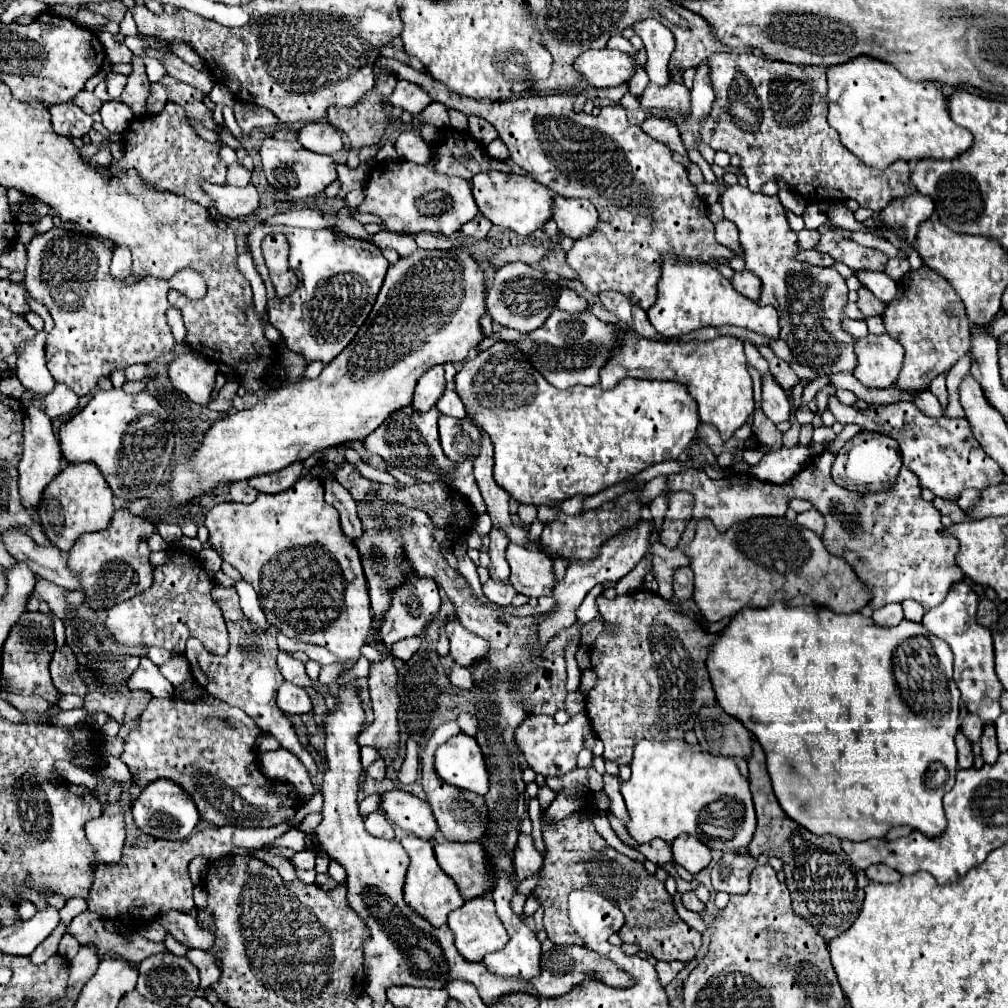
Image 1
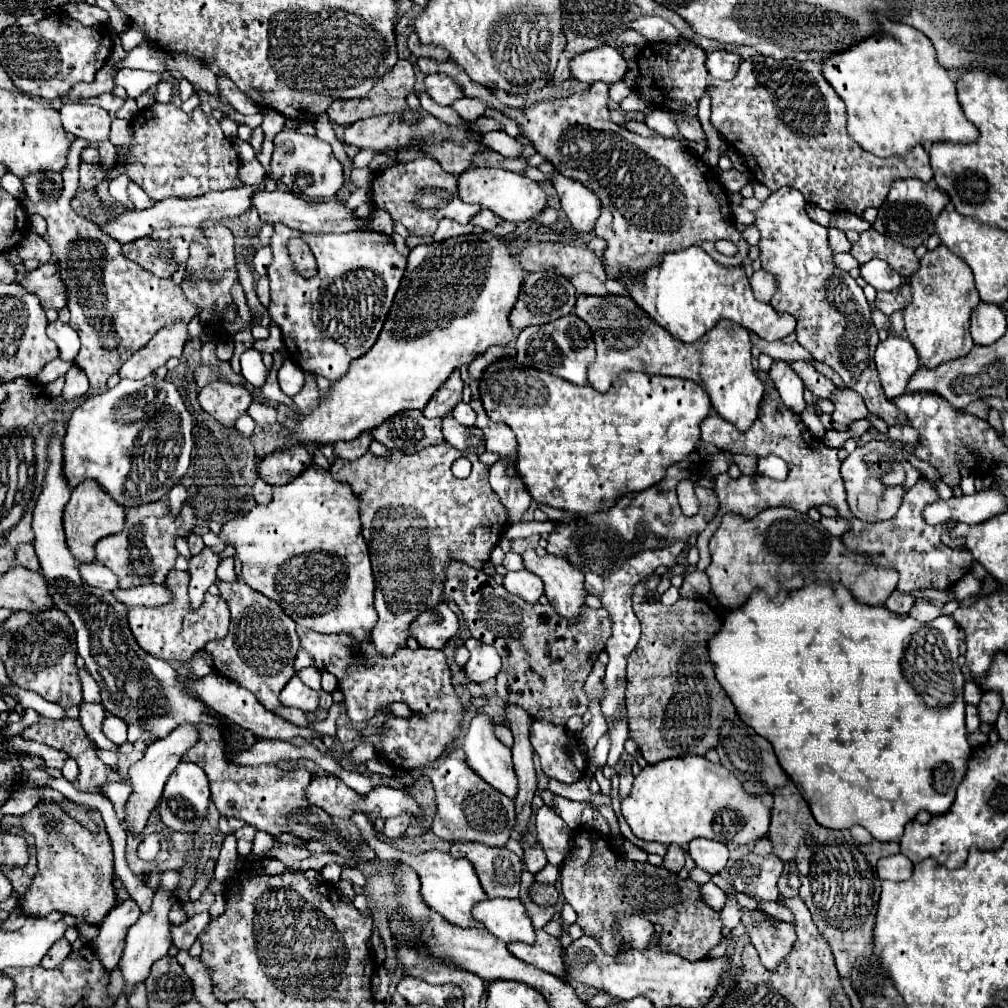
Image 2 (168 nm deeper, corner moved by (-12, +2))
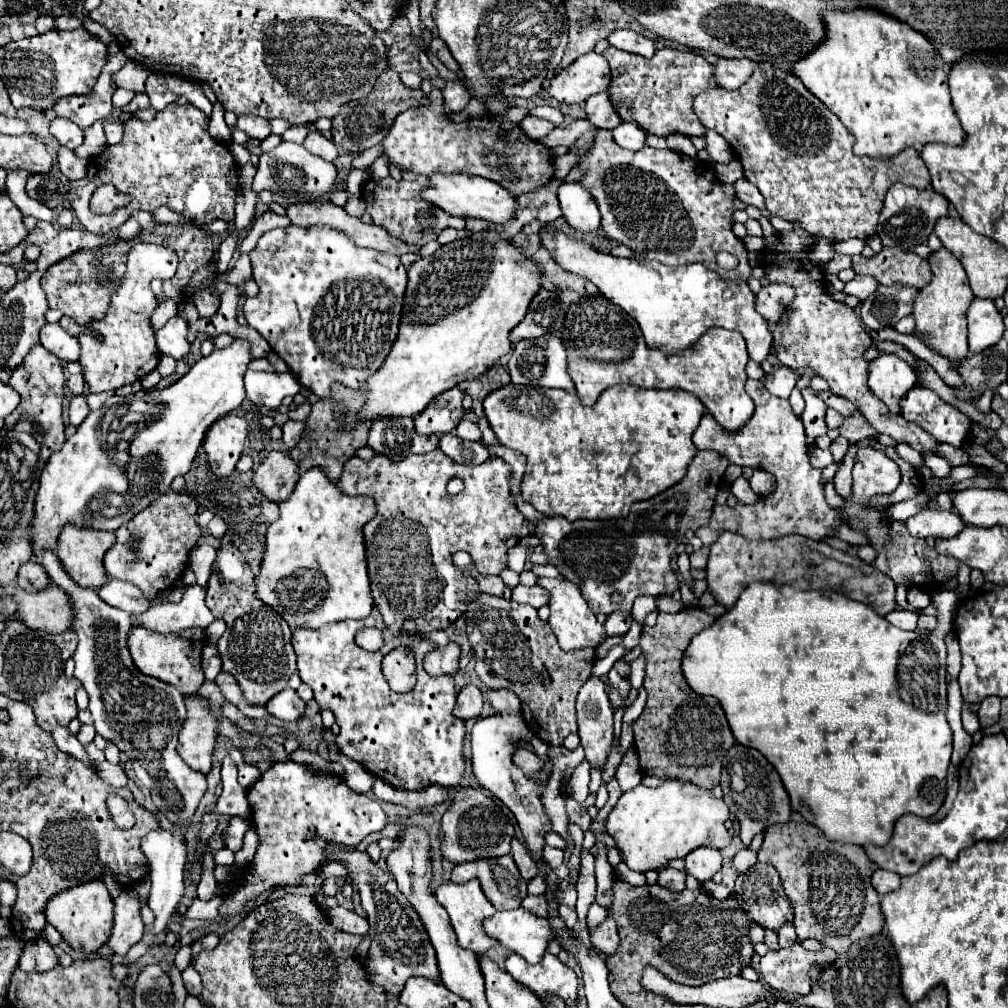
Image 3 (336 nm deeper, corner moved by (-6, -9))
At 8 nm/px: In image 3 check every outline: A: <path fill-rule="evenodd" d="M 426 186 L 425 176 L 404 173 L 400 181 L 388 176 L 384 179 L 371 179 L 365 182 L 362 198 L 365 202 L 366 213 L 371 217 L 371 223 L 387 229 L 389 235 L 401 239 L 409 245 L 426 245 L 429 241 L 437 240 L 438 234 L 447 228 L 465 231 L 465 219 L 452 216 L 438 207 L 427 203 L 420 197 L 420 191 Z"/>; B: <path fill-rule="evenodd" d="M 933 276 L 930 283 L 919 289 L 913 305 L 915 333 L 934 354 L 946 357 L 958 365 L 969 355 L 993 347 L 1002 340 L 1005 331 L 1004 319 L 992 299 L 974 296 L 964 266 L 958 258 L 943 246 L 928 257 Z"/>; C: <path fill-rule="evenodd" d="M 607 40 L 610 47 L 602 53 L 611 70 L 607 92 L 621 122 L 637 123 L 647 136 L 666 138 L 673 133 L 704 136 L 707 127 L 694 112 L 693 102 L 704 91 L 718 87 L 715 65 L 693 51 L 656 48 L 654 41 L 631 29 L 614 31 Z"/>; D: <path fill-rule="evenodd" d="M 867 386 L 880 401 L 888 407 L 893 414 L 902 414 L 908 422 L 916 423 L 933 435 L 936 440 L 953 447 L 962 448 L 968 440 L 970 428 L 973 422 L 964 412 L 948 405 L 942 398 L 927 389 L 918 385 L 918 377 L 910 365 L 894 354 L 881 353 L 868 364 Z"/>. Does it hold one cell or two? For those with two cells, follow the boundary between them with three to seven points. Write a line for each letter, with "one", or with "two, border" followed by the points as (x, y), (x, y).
A: one
B: two, border (975, 297), (969, 304), (966, 312), (967, 345), (969, 351)
C: two, border (610, 46), (612, 45), (620, 50), (646, 58), (649, 58), (656, 48)
D: two, border (917, 385), (900, 400), (901, 413)

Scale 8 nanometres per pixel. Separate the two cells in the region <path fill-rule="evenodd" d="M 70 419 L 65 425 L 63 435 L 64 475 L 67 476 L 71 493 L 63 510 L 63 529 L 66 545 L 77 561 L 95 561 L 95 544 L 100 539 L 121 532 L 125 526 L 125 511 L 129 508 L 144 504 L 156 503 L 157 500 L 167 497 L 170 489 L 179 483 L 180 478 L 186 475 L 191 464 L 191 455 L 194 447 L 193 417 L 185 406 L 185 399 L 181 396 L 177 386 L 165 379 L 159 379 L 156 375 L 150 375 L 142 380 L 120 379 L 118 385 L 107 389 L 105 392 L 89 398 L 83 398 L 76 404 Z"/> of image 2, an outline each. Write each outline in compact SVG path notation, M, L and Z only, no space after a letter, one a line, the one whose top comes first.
M156 375L142 380L120 379L118 385L76 404L63 435L64 475L70 488L84 479L95 479L126 510L156 503L186 475L194 447L193 417L177 386Z
M84 479L72 488L63 510L63 529L66 545L75 559L83 562L95 561L95 544L100 539L123 530L125 511L95 479Z

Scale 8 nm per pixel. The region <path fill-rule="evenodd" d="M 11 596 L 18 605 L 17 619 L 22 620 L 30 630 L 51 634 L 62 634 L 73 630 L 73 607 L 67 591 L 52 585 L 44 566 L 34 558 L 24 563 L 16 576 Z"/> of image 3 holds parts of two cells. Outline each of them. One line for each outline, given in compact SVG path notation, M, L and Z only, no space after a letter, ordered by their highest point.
M34 558L24 563L16 576L15 586L23 591L37 592L52 585L52 580L44 566Z
M55 585L37 592L23 591L14 586L11 596L18 605L17 619L30 630L51 634L62 634L73 630L73 607L70 596Z

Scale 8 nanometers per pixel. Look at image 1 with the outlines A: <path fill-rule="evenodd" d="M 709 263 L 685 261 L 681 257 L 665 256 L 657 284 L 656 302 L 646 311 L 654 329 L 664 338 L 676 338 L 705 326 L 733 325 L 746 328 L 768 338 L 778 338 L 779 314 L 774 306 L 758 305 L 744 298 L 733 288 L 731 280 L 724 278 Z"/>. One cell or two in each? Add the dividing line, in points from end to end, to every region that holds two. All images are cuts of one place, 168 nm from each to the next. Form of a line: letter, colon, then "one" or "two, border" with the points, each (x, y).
A: one

